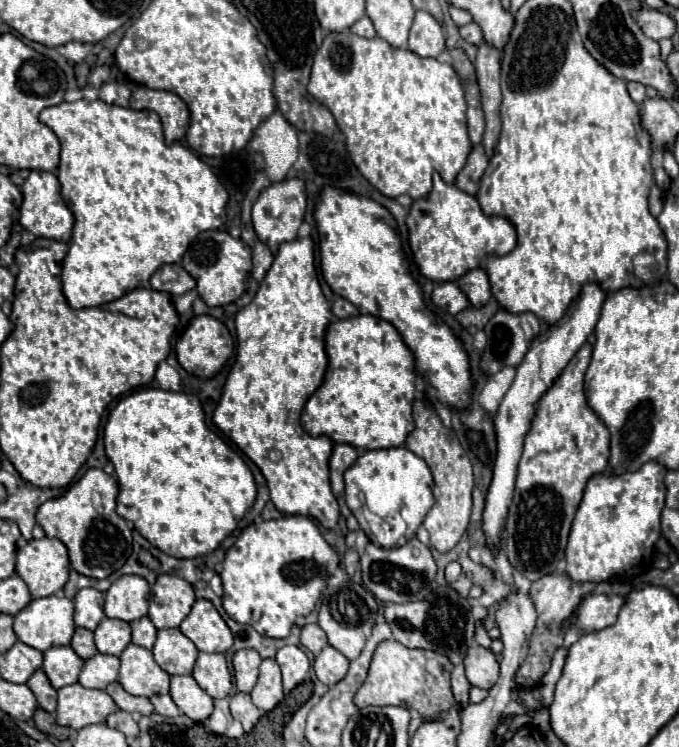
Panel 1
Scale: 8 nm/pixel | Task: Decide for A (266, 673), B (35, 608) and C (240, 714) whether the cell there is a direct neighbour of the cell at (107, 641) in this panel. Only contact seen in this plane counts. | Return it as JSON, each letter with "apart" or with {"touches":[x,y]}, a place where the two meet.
{"A":"apart","B":"apart","C":"apart"}

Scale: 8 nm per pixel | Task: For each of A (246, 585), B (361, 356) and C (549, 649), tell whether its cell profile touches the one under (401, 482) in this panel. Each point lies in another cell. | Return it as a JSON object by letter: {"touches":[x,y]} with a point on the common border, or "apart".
{"A":"apart","B":{"touches":[382,448]},"C":"apart"}

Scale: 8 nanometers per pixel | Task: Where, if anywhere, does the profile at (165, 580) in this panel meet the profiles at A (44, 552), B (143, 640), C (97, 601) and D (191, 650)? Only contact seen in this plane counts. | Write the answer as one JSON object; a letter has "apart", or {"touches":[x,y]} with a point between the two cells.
{"A":"apart","B":{"touches":[152,622]},"C":"apart","D":{"touches":[168,628]}}

